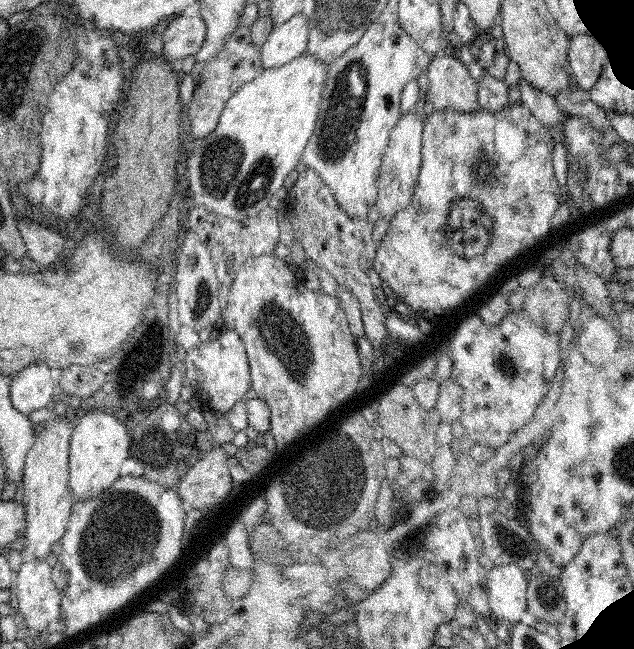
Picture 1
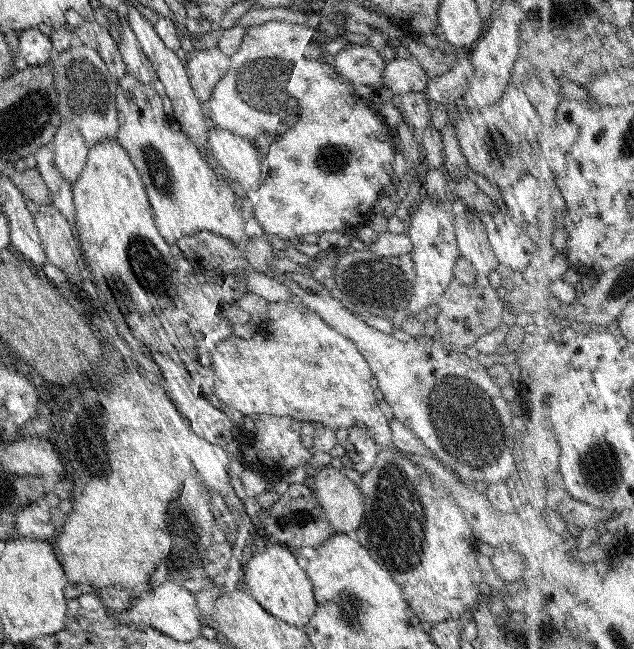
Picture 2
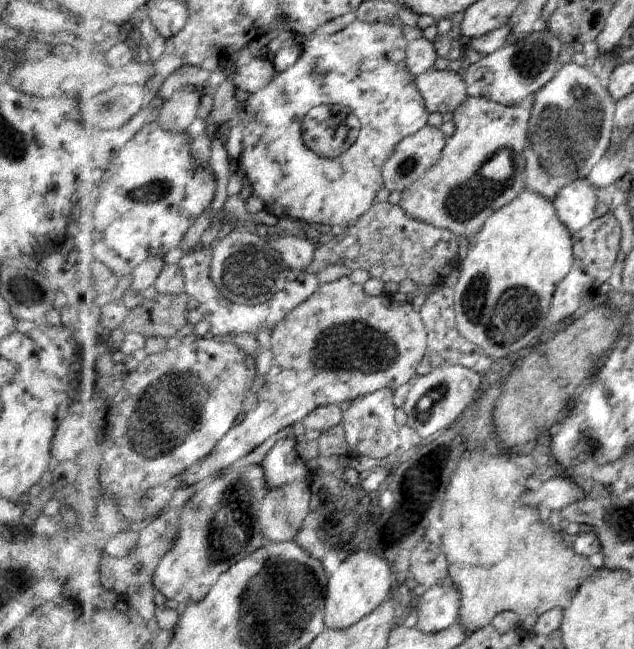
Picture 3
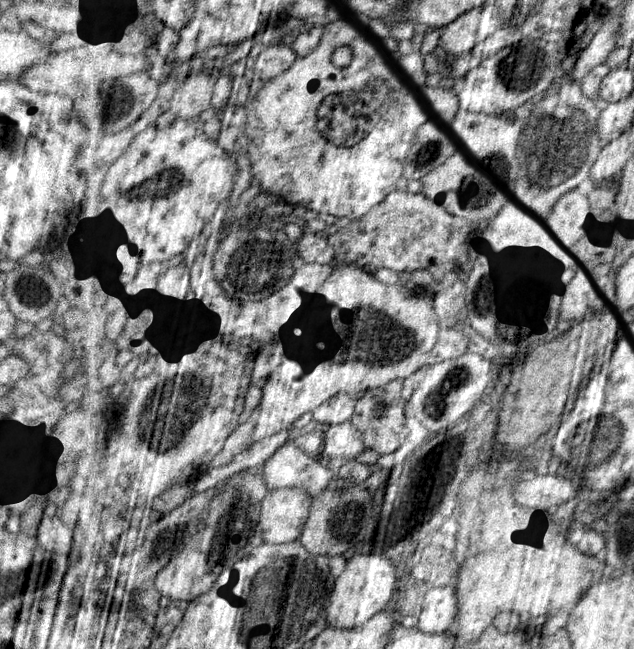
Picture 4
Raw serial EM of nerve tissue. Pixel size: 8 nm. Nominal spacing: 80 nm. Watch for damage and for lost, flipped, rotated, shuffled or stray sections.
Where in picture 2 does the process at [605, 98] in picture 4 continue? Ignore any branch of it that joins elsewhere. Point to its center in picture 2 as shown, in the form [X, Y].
[34, 49]

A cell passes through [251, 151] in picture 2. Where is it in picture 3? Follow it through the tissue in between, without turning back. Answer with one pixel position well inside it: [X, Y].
[415, 156]

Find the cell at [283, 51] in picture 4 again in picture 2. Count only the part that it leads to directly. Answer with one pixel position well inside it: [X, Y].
[402, 76]

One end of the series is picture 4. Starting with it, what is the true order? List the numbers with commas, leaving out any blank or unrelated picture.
4, 3, 1, 2

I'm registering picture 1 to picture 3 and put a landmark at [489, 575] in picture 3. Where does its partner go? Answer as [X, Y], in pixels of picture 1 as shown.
[26, 342]

